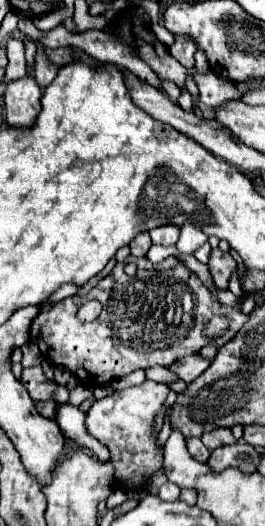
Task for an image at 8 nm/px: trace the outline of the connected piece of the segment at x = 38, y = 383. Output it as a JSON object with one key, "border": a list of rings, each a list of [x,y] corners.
{"border":[[[40,365],[24,369],[20,379],[22,379],[22,385],[26,387],[28,395],[30,395],[34,401],[48,401],[48,399],[52,397],[52,391],[56,389],[56,383],[50,383],[50,381],[44,377]]]}

